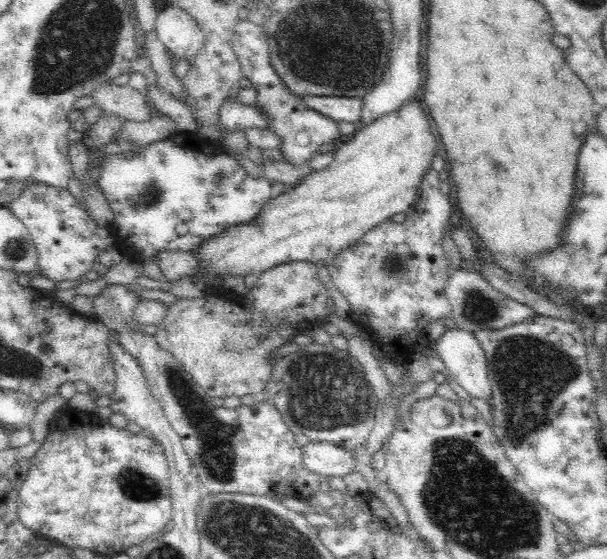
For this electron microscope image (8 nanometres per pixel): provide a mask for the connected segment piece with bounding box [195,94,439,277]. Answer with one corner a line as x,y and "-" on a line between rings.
419,94
415,95
398,110
377,118
373,123
359,126
350,141
338,144
332,151
333,161
326,168
304,175
297,185
286,188
276,198
268,199
250,222
232,225
232,228
204,240
195,256
202,261
202,267
212,277
258,276
278,264
312,262
313,249
320,245
328,247
329,257
324,261
314,260
313,263
318,267
330,264
341,251
353,246
377,224
390,219
394,214
410,214
413,210
420,192
419,182
431,167
432,159
439,149
430,127
431,117
426,113

